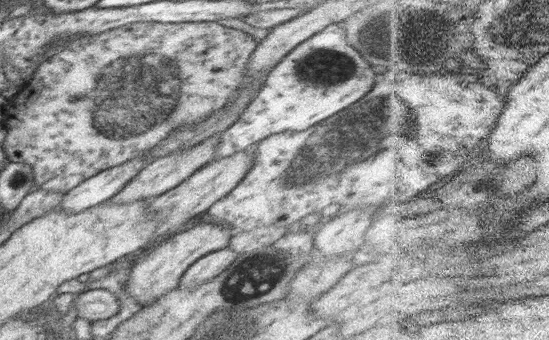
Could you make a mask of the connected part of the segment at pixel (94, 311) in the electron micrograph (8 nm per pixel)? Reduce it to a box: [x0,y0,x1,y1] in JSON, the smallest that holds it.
[71,289,120,321]

